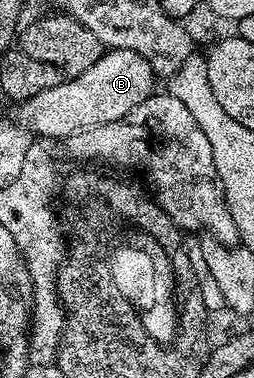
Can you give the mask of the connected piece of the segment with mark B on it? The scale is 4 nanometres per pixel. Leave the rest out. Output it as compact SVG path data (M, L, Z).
M108 48L101 58L86 68L86 72L61 80L54 88L46 88L46 92L38 92L38 96L19 103L19 121L33 135L41 134L41 139L66 140L76 130L122 120L126 112L138 108L142 100L154 93L155 86L152 85L155 82L158 82L158 75L138 52Z

